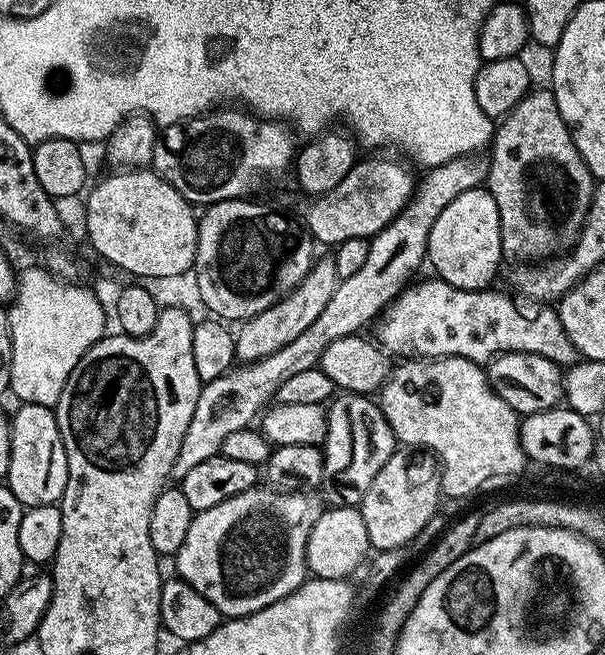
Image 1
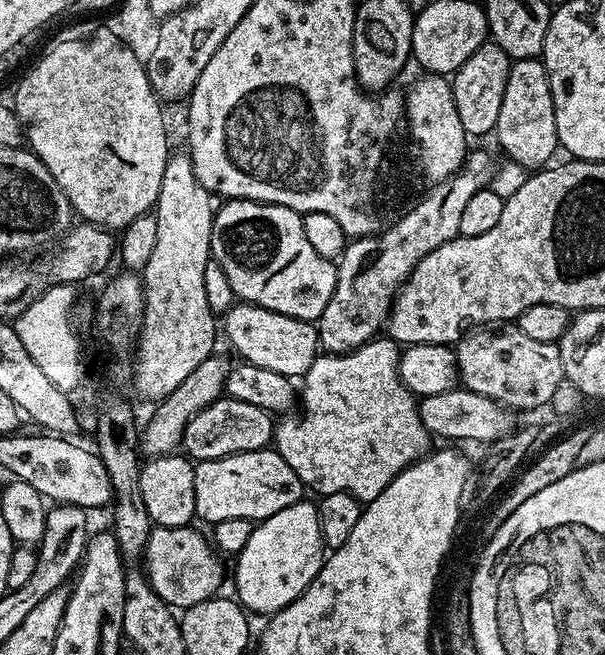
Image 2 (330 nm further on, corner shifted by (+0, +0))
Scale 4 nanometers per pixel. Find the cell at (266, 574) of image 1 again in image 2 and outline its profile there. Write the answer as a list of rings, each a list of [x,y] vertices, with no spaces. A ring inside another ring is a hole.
[[[153,527],[152,533],[144,547],[142,568],[146,573],[150,586],[173,609],[183,610],[194,606],[198,602],[207,600],[221,591],[220,583],[224,580],[224,564],[215,547],[210,543],[209,537],[195,532],[195,527],[187,528],[162,528]]]

